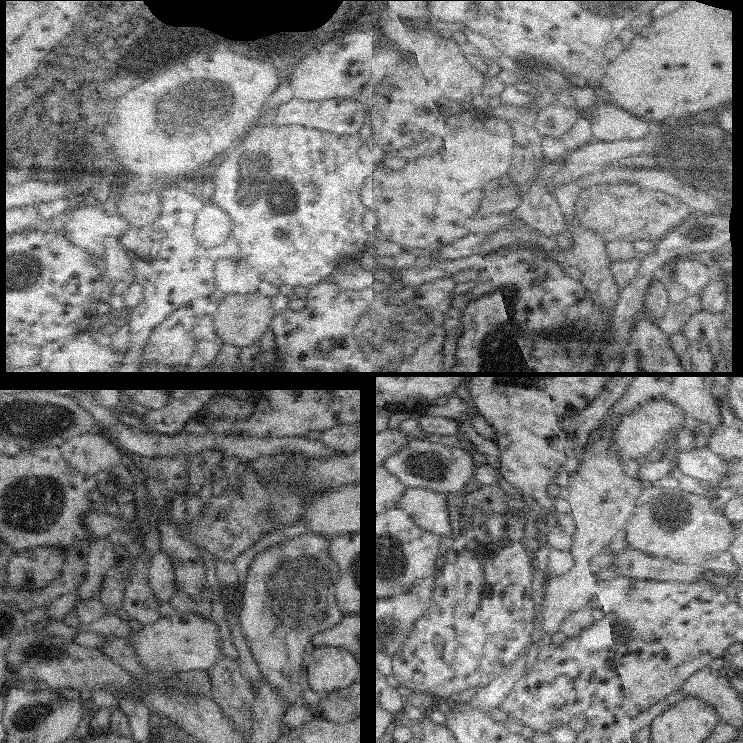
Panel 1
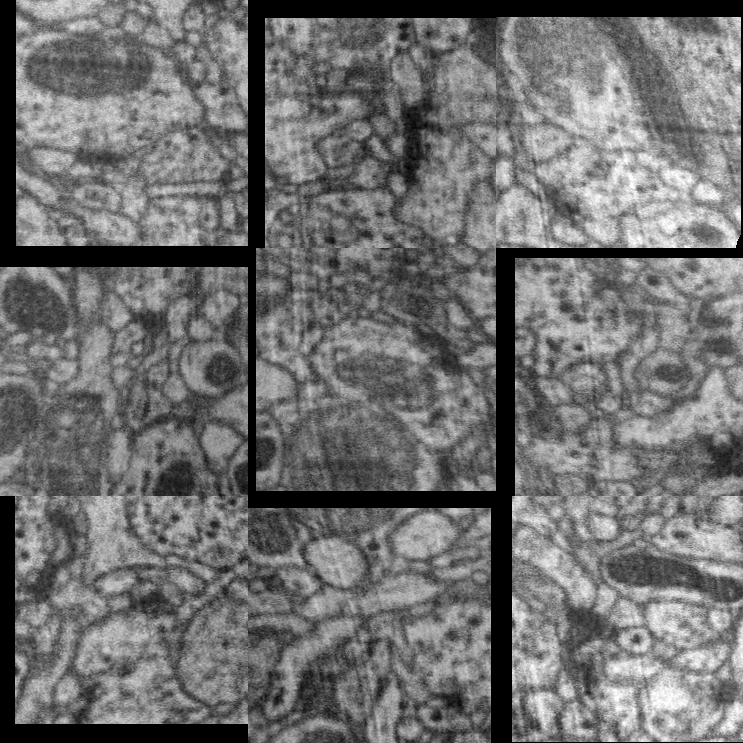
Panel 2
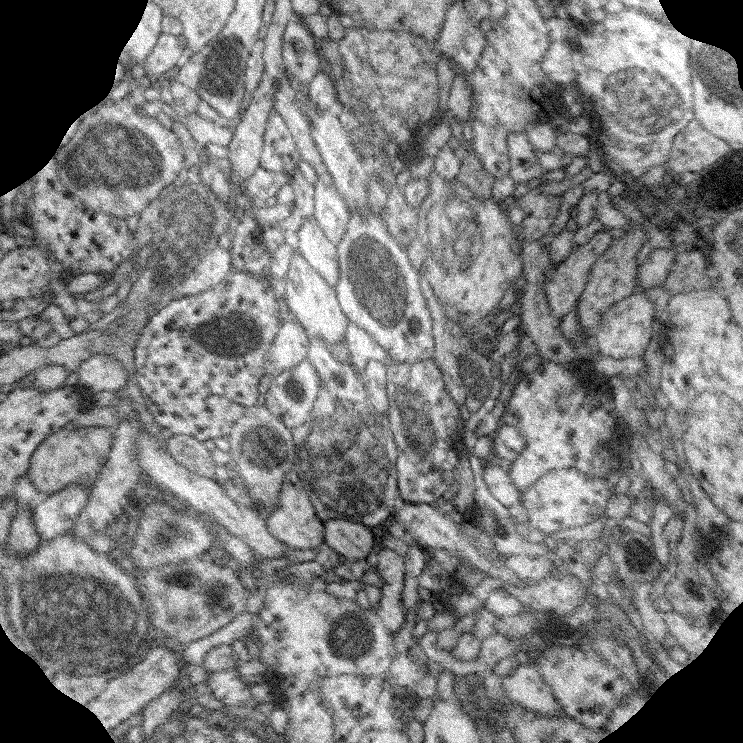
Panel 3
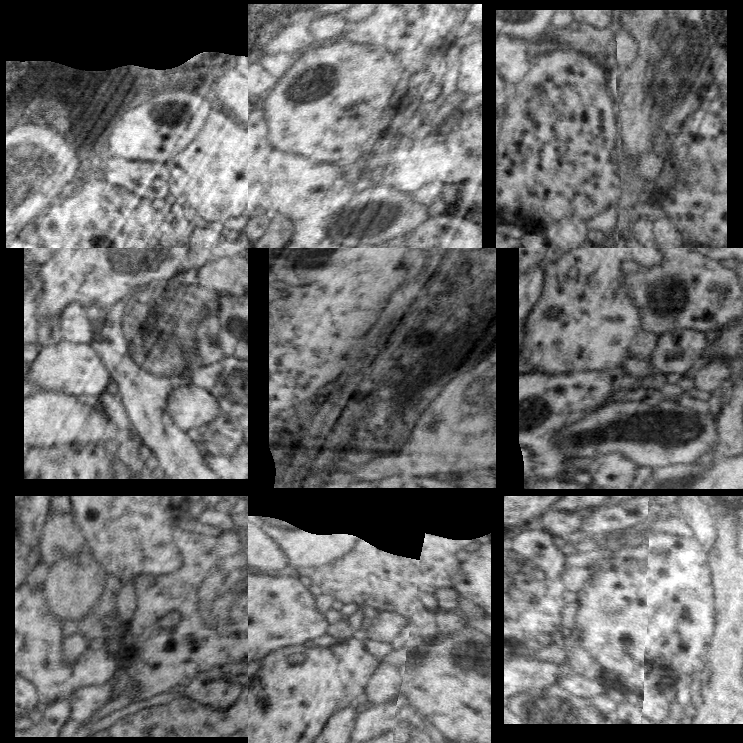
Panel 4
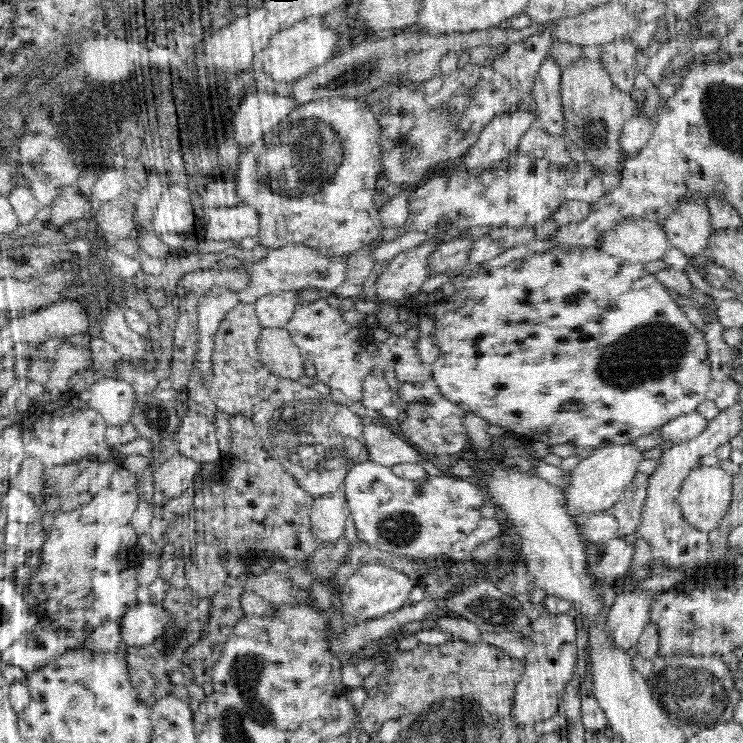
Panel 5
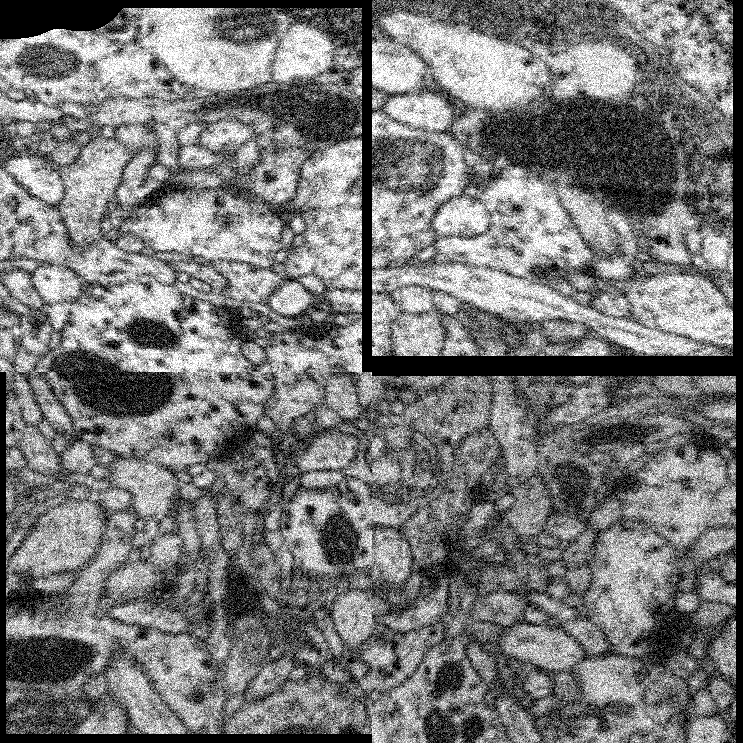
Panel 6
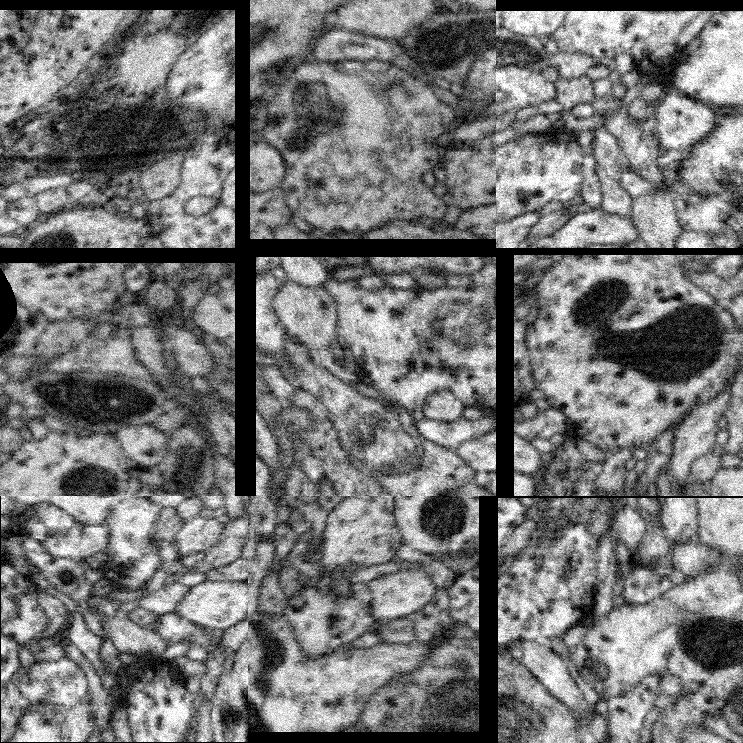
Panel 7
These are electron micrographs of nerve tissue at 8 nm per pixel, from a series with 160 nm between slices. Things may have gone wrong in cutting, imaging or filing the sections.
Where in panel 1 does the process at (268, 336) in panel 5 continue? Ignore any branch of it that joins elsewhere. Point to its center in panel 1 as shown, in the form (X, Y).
(240, 321)

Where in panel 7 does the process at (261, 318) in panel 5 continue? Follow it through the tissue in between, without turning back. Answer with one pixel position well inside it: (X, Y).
(306, 272)

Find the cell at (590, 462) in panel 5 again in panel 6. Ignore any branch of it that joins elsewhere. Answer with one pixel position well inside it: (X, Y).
(156, 497)

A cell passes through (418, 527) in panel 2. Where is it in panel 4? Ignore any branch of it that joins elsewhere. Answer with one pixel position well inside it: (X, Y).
(72, 369)

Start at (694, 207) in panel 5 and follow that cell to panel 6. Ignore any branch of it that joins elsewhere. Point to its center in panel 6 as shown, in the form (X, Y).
(17, 282)

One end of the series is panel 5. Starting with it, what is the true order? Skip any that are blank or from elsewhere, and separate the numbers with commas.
5, 6, 7, 1, 4, 2, 3

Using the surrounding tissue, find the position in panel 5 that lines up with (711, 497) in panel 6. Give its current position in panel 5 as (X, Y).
(42, 470)

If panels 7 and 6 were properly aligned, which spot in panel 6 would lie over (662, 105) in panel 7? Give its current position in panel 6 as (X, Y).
(48, 154)

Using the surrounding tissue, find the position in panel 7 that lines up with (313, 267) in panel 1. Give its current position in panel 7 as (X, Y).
(359, 215)

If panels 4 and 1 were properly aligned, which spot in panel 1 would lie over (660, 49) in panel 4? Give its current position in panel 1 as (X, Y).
(585, 519)

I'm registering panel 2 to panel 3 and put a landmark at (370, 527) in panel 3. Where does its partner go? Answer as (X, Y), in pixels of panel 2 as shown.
(429, 480)

